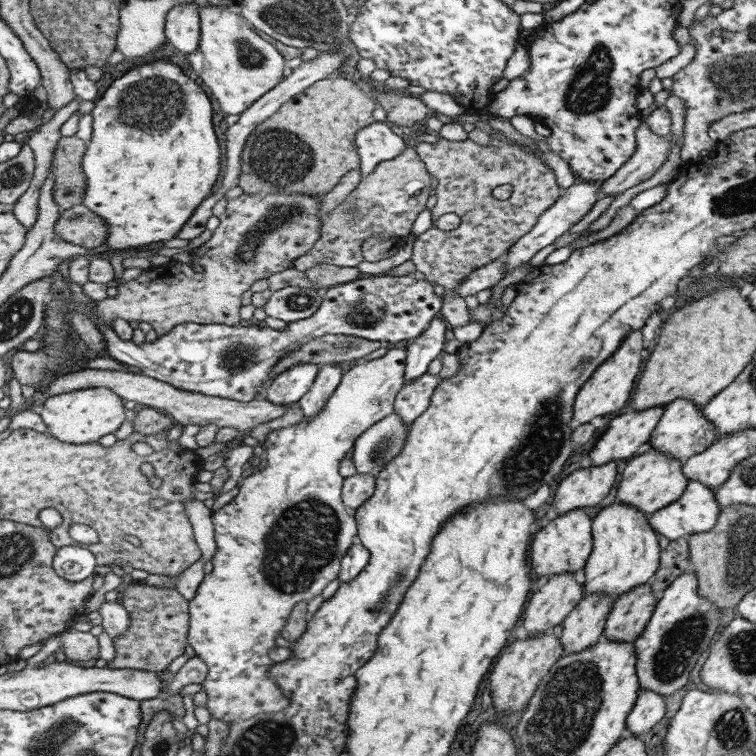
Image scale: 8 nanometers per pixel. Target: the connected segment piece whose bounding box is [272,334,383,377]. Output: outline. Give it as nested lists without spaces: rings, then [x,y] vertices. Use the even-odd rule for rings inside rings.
[[[323,335],[319,338],[309,339],[300,344],[298,349],[281,357],[272,368],[272,376],[282,373],[297,363],[311,363],[318,366],[323,363],[337,364],[347,362],[347,360],[361,359],[382,345],[379,341],[370,341],[355,336]]]

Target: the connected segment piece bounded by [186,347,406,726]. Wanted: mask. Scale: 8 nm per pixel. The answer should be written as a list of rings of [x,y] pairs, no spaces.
[[[403,347],[392,348],[379,358],[354,365],[342,374],[339,384],[335,387],[331,396],[326,398],[322,409],[317,411],[317,414],[312,419],[302,419],[297,424],[268,432],[264,442],[258,444],[256,449],[256,465],[239,481],[237,494],[226,505],[212,511],[210,519],[214,530],[213,538],[216,549],[210,558],[212,562],[211,571],[201,579],[194,595],[188,600],[189,620],[186,642],[193,648],[194,656],[203,660],[205,666],[207,666],[205,679],[201,682],[203,693],[207,696],[205,708],[211,717],[226,723],[225,726],[231,726],[230,724],[233,721],[242,721],[259,713],[279,713],[289,706],[289,701],[285,699],[285,695],[273,683],[273,679],[269,679],[269,668],[273,666],[273,662],[268,657],[268,650],[275,646],[273,640],[275,636],[280,634],[280,630],[283,624],[285,624],[285,620],[288,619],[288,612],[292,609],[292,606],[299,601],[307,602],[316,594],[319,594],[329,581],[338,576],[340,560],[343,558],[345,551],[351,546],[351,543],[356,540],[356,522],[353,516],[347,514],[346,508],[340,499],[340,490],[344,478],[338,474],[339,461],[349,455],[354,440],[368,426],[375,424],[377,420],[381,420],[381,418],[387,416],[392,411],[397,391],[404,382],[405,357],[406,350]]]

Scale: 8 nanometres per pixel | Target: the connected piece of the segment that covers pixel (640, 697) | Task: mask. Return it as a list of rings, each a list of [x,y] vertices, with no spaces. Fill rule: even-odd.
[[[639,689],[635,704],[625,719],[631,736],[640,737],[659,722],[665,714],[665,698],[651,690]]]

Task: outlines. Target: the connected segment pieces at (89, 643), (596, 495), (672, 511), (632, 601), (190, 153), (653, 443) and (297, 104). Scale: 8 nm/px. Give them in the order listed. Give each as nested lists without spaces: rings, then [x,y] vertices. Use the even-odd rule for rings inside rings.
[[[69,628],[60,635],[58,651],[62,651],[65,660],[93,660],[93,658],[97,658],[97,639],[90,633]]]
[[[617,462],[571,472],[552,492],[551,504],[557,515],[575,509],[590,509],[601,502],[615,484]]]
[[[689,481],[681,496],[670,502],[667,506],[661,507],[655,513],[650,514],[647,519],[652,529],[668,540],[688,537],[691,534],[709,532],[715,524],[720,508],[714,498],[714,491],[696,481]]]
[[[647,582],[621,593],[612,602],[602,637],[613,642],[634,641],[645,628],[656,602]]]
[[[160,56],[153,57],[151,61],[142,63],[125,71],[121,76],[109,84],[109,87],[95,100],[94,107],[91,109],[92,131],[86,142],[86,149],[82,156],[82,171],[86,178],[85,192],[83,192],[82,205],[93,212],[95,216],[105,222],[107,237],[105,238],[106,247],[112,251],[126,251],[128,253],[141,251],[155,242],[165,242],[175,238],[175,232],[185,226],[185,220],[189,220],[193,210],[208,197],[209,191],[216,185],[216,181],[221,175],[219,165],[219,146],[215,139],[215,132],[211,125],[211,105],[203,90],[199,85],[181,72],[181,68],[174,63],[167,62]]]
[[[675,398],[671,402],[665,403],[663,412],[649,435],[648,443],[650,448],[682,462],[705,450],[716,438],[717,432],[702,414],[701,407],[695,406],[684,398]]]
[[[328,76],[311,83],[290,100],[283,101],[271,116],[262,120],[249,133],[240,154],[240,173],[235,186],[241,188],[243,194],[249,195],[283,192],[321,199],[329,190],[334,189],[345,173],[358,168],[360,162],[354,136],[362,126],[374,121],[371,112],[376,106],[377,103],[369,93],[351,78]]]

